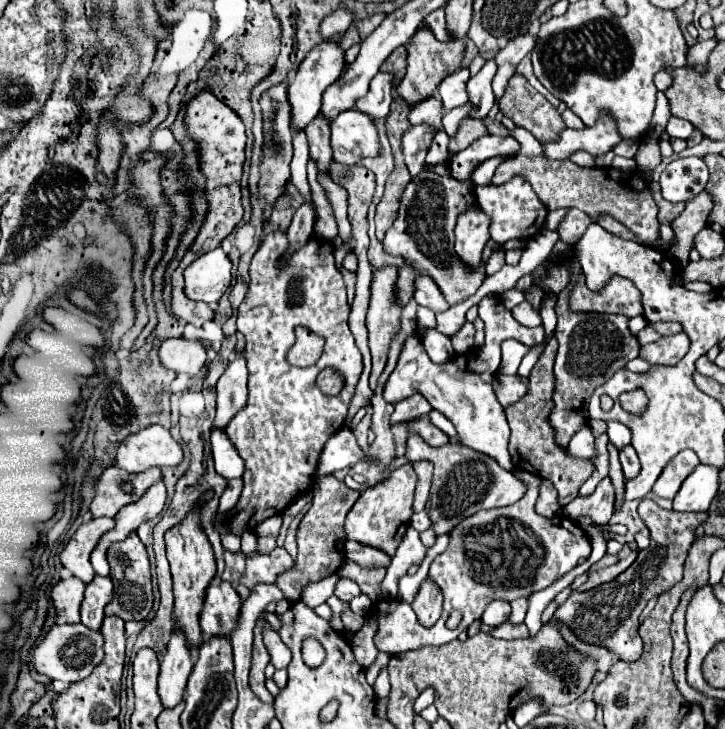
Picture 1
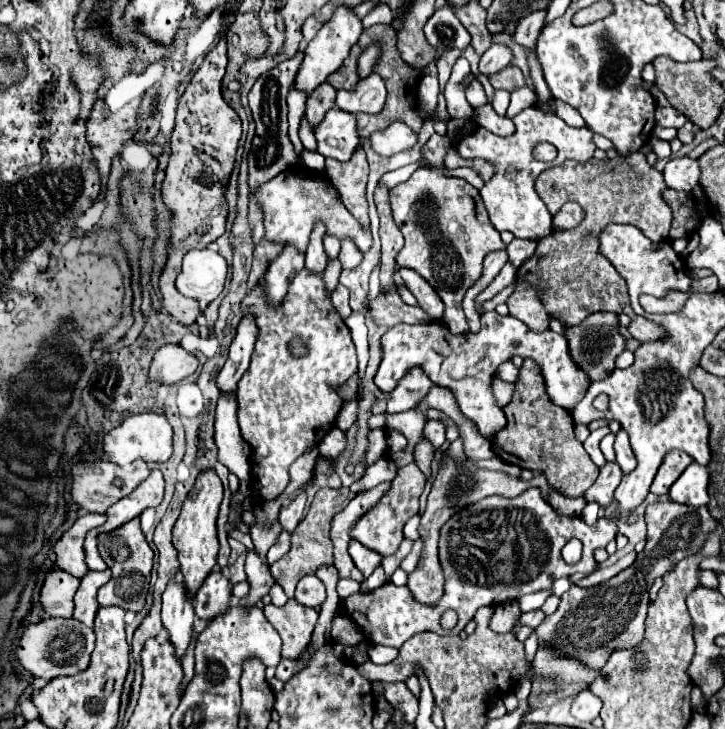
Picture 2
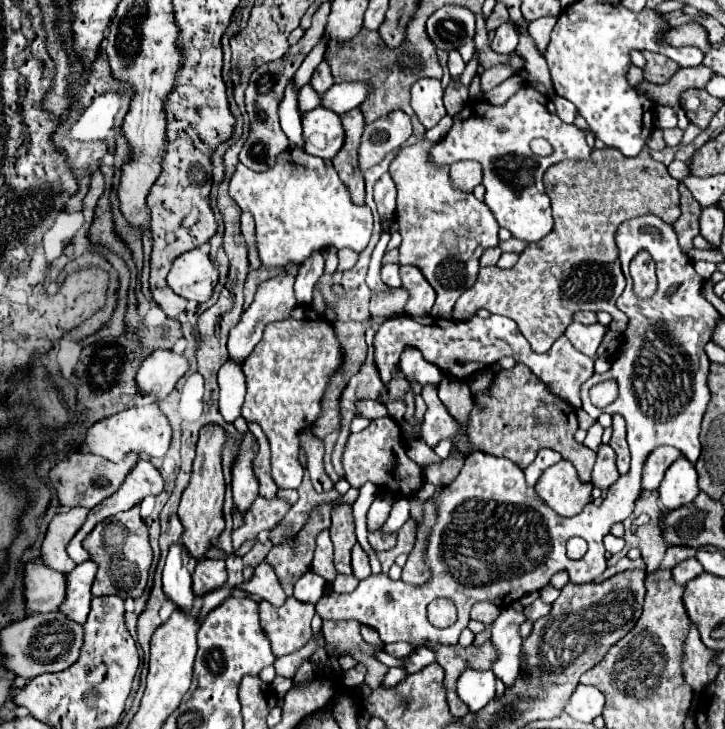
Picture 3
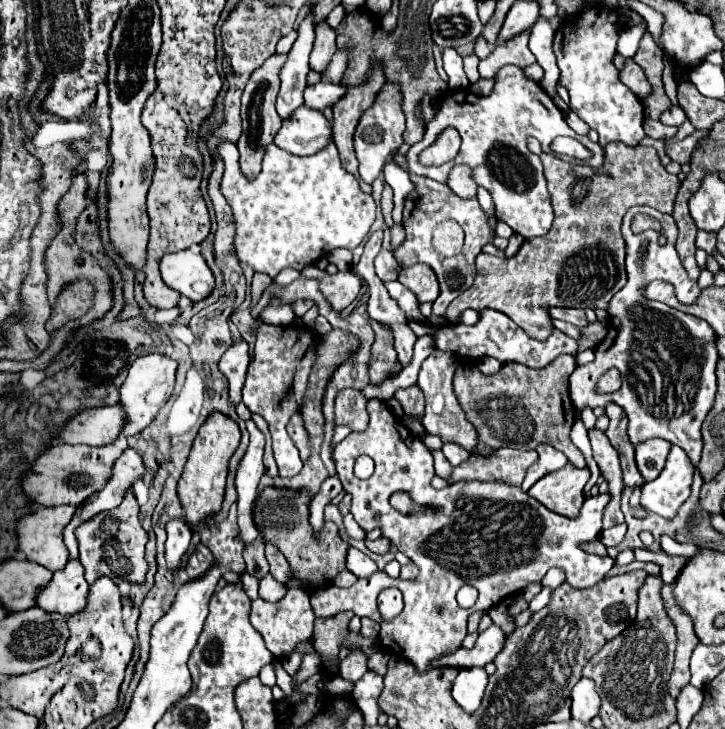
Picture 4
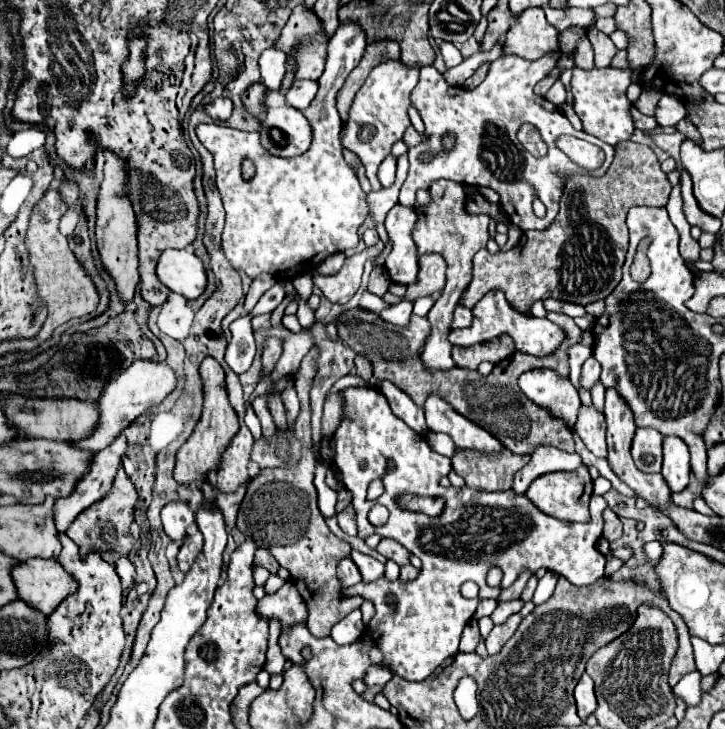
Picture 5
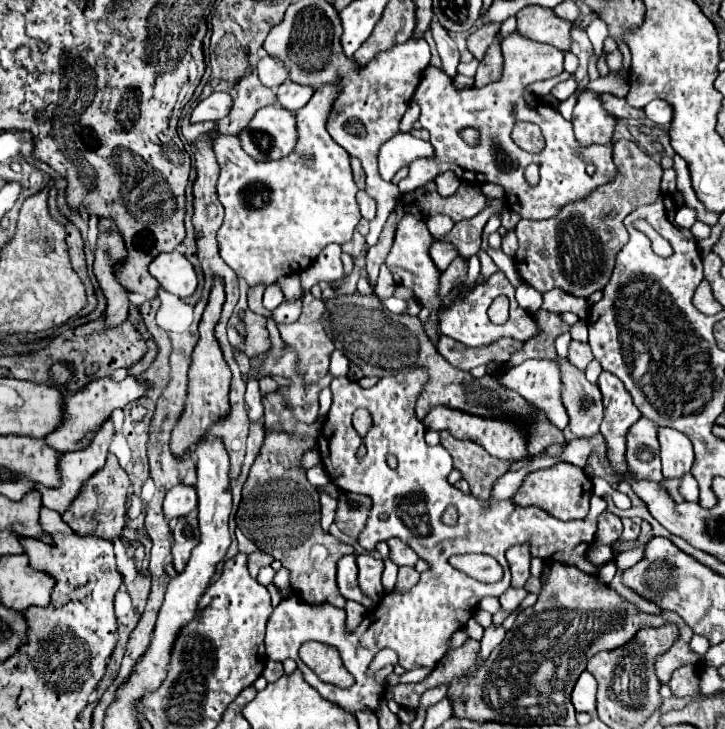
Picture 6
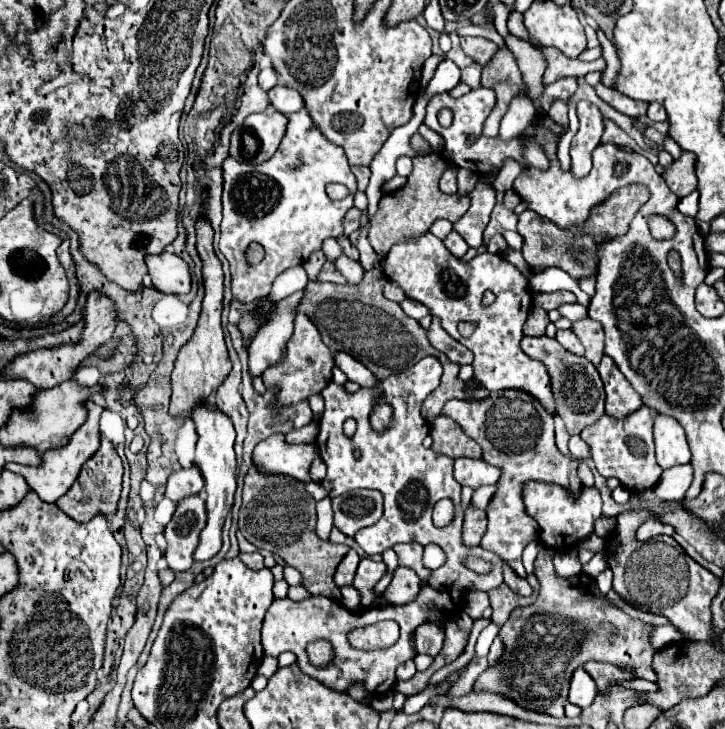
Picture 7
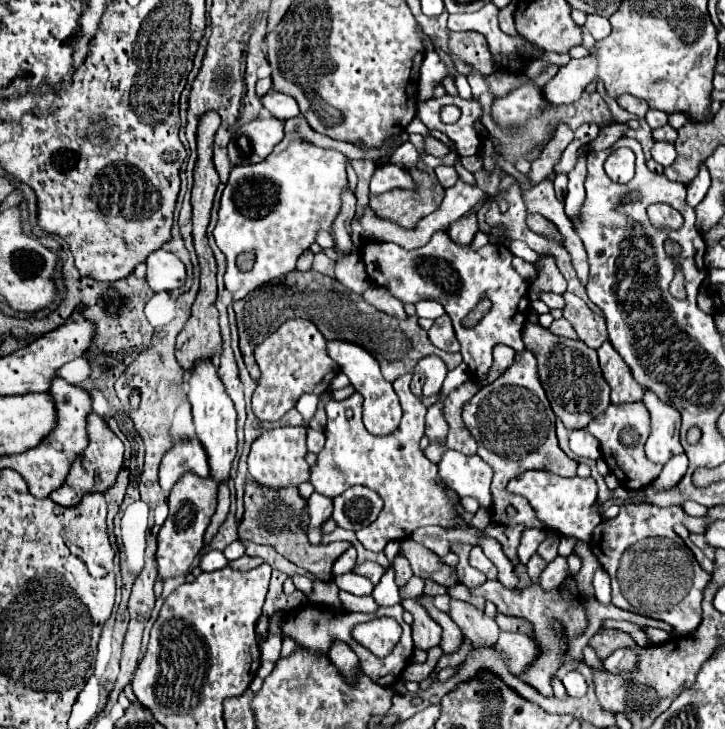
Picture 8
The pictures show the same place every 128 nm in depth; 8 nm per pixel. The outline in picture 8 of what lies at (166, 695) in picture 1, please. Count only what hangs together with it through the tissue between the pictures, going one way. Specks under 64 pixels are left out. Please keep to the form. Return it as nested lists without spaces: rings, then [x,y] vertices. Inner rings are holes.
[[[188,440],[182,444],[176,444],[172,450],[168,450],[160,464],[160,486],[164,494],[170,492],[170,488],[182,478],[182,474],[194,472],[200,478],[210,476],[210,468],[206,464],[206,452],[198,440]]]

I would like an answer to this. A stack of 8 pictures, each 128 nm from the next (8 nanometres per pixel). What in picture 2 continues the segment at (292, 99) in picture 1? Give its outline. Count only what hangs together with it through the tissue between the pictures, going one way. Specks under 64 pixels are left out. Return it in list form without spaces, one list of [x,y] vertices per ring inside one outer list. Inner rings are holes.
[[[338,8],[336,14],[332,16],[332,20],[328,20],[324,24],[324,28],[306,44],[304,60],[302,60],[302,66],[300,66],[300,70],[296,74],[294,88],[304,92],[306,96],[310,96],[320,84],[326,82],[326,78],[330,74],[336,72],[336,68],[342,66],[342,62],[346,60],[350,48],[358,42],[360,34],[362,34],[362,22],[358,20],[358,16],[348,8]]]

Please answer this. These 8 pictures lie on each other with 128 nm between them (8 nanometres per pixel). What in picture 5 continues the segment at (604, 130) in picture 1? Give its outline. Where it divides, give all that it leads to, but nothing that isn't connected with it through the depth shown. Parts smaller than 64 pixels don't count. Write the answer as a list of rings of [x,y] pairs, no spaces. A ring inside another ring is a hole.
[[[500,56],[490,64],[486,80],[474,88],[474,90],[464,90],[458,86],[450,86],[444,76],[434,68],[426,66],[420,72],[420,82],[416,84],[412,92],[412,104],[418,108],[426,128],[424,136],[426,140],[414,148],[408,148],[408,158],[410,158],[410,170],[408,178],[400,188],[400,204],[402,206],[414,206],[414,194],[420,188],[428,188],[430,182],[434,180],[454,180],[458,184],[468,184],[468,186],[488,186],[498,192],[500,196],[500,206],[504,214],[510,218],[514,226],[520,230],[544,230],[550,222],[554,222],[558,214],[558,202],[562,196],[562,182],[570,174],[584,174],[584,168],[580,168],[576,162],[572,162],[564,152],[560,152],[554,146],[554,140],[562,134],[572,134],[576,138],[588,140],[596,146],[600,146],[606,154],[604,164],[594,170],[586,172],[592,176],[602,176],[614,156],[614,148],[604,144],[602,140],[578,132],[572,128],[568,118],[560,112],[558,106],[550,104],[546,98],[534,94],[534,85],[540,81],[543,75],[548,75],[548,70],[556,68],[558,56],[542,56],[536,62],[522,60],[520,56]],[[528,122],[534,124],[542,136],[542,140],[548,146],[548,154],[544,158],[532,158],[532,154],[522,148],[522,144],[516,138],[518,128]],[[444,132],[454,132],[456,134],[456,146],[452,152],[442,152],[442,142],[440,136]],[[422,152],[432,152],[436,154],[434,160],[430,162],[420,162],[418,156]],[[528,190],[534,190],[534,194],[542,200],[546,206],[546,216],[538,218],[532,212],[532,200],[528,198]]]

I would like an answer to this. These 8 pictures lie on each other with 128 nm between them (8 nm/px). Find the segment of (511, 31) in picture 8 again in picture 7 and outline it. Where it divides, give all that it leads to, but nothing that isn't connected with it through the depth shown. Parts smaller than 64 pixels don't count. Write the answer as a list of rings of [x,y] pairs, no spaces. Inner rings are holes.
[[[512,34],[506,38],[506,46],[514,52],[518,68],[522,72],[522,80],[528,88],[526,96],[530,100],[536,100],[538,96],[542,96],[542,76],[546,70],[546,60],[542,56],[542,52],[534,50],[534,46],[530,46],[528,42],[522,42],[520,38],[514,38]]]

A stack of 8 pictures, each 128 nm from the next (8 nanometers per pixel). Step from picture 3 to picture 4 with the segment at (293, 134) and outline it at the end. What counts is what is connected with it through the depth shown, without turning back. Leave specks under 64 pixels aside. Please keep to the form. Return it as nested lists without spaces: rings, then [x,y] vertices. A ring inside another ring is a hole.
[[[306,16],[306,20],[300,24],[298,40],[288,52],[288,60],[280,72],[282,86],[276,100],[276,112],[280,114],[282,120],[288,120],[294,114],[294,110],[304,106],[302,96],[306,88],[306,76],[310,72],[308,56],[312,52],[312,42],[314,42],[314,26],[312,22],[308,22]]]

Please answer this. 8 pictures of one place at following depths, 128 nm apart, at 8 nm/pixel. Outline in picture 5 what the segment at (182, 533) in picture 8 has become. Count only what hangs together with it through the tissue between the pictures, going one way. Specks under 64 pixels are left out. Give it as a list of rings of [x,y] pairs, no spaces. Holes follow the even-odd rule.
[[[196,524],[190,526],[188,528],[188,538],[184,540],[184,544],[182,544],[180,552],[178,552],[178,566],[180,566],[182,572],[190,570],[190,566],[194,564],[198,552],[202,550],[202,544],[204,544],[204,540],[202,540],[200,530],[196,528]]]

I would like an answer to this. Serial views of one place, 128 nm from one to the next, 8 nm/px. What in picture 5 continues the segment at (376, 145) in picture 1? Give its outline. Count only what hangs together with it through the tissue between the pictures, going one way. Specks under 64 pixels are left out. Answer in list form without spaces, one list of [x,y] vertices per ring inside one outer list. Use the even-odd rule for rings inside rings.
[[[292,106],[268,108],[266,120],[260,126],[262,146],[274,156],[298,156],[312,144],[310,122]]]

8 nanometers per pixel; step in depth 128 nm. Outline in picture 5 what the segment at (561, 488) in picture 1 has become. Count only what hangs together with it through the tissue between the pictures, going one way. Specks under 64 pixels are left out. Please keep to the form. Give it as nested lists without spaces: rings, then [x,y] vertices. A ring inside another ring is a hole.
[[[354,308],[342,314],[336,324],[338,324],[338,336],[344,340],[344,344],[348,344],[360,356],[366,356],[372,362],[374,376],[380,380],[390,380],[394,386],[406,392],[416,406],[424,406],[428,394],[438,392],[444,400],[448,400],[454,406],[458,414],[482,426],[486,432],[498,438],[504,448],[512,450],[514,454],[532,454],[534,448],[542,444],[556,446],[564,452],[574,452],[574,440],[568,426],[564,432],[564,422],[560,418],[554,418],[552,412],[540,408],[534,402],[528,404],[528,398],[518,386],[518,376],[534,368],[550,368],[558,372],[562,378],[568,378],[568,348],[580,344],[584,330],[578,328],[574,320],[562,312],[548,312],[546,318],[558,324],[560,328],[564,328],[566,342],[546,358],[534,358],[516,352],[510,358],[496,364],[492,374],[488,376],[482,376],[478,370],[464,370],[464,368],[452,368],[448,372],[426,372],[422,360],[418,358],[418,348],[424,344],[426,336],[430,334],[428,318],[412,316],[408,328],[394,328],[392,324],[380,320],[378,314],[362,308]]]

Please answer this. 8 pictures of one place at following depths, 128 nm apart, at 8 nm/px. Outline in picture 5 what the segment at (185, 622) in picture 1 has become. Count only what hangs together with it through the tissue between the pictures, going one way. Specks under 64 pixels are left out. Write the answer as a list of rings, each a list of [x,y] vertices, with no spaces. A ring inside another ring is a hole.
[[[206,358],[202,362],[202,366],[200,366],[200,376],[202,376],[202,382],[204,382],[204,410],[202,410],[202,418],[198,420],[194,434],[186,440],[186,444],[176,454],[174,478],[178,480],[178,484],[184,484],[184,486],[208,480],[208,474],[220,468],[222,452],[230,444],[230,440],[238,434],[238,428],[240,428],[238,416],[236,416],[234,408],[230,406],[230,402],[226,398],[222,366],[214,358]]]

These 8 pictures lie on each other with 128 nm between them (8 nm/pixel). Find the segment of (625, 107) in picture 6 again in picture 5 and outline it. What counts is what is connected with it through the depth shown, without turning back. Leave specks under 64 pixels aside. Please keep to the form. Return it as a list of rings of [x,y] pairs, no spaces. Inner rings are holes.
[[[632,108],[632,116],[634,116],[634,124],[638,130],[642,132],[652,132],[654,128],[658,128],[658,122],[652,116],[646,116],[642,112],[638,112],[636,108]]]

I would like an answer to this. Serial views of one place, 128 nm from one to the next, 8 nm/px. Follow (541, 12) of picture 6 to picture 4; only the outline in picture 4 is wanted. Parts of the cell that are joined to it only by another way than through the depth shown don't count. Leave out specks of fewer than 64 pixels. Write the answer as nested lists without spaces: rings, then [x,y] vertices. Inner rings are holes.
[[[522,32],[514,40],[498,44],[494,48],[494,52],[486,60],[480,62],[480,68],[478,68],[480,76],[492,80],[498,74],[498,70],[506,64],[514,64],[514,66],[520,66],[520,68],[534,64],[536,58],[528,48],[528,34],[530,32]]]

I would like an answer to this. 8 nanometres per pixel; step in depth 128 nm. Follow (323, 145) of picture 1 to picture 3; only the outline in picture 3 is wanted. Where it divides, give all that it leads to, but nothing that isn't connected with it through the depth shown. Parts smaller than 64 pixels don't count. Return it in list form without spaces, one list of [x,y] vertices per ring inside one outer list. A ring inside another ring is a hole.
[[[324,60],[324,62],[320,62],[320,66],[316,68],[316,72],[314,72],[312,80],[310,80],[310,86],[318,92],[318,96],[322,96],[332,84],[334,84],[334,80],[332,80],[332,74],[330,74],[330,66],[328,66],[328,62]]]

